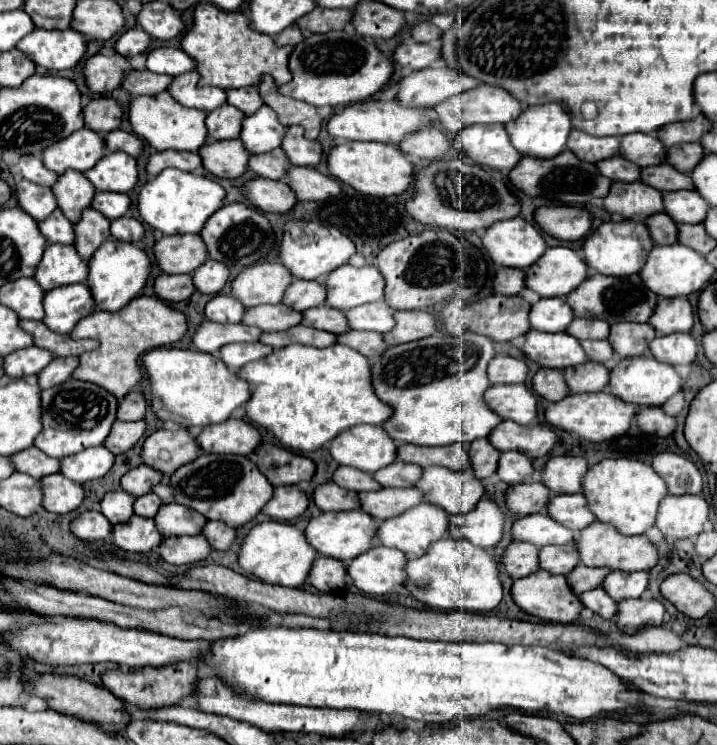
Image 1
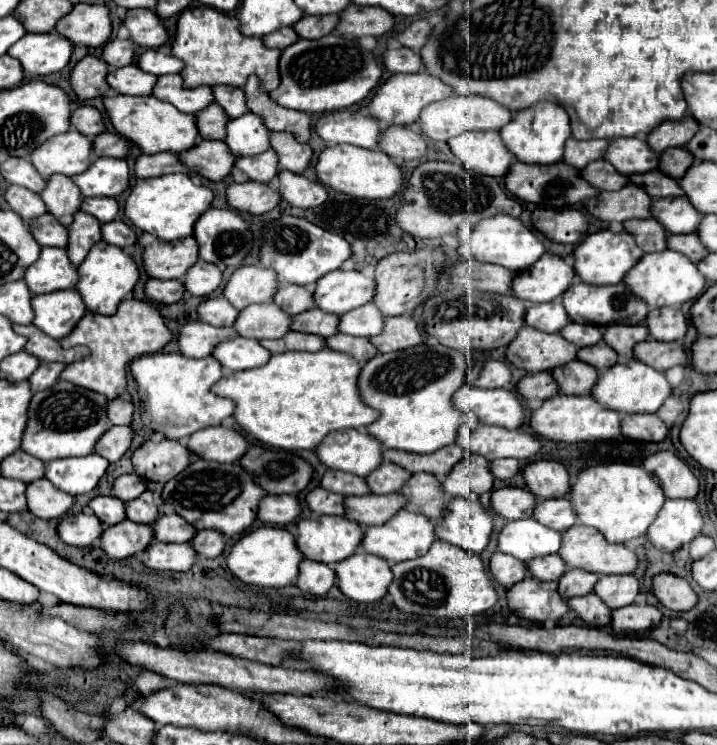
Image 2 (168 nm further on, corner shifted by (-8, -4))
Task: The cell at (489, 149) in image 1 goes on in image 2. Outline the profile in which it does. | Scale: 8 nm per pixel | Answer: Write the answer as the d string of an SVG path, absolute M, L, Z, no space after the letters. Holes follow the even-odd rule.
M464 132L448 140L448 146L466 170L476 170L484 176L504 176L514 160L500 142L498 132Z

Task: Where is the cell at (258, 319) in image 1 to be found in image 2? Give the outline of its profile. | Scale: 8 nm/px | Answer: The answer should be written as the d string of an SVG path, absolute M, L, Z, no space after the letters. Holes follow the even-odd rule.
M274 302L270 304L252 304L244 308L236 322L234 330L244 338L282 338L290 330L290 314L284 314Z

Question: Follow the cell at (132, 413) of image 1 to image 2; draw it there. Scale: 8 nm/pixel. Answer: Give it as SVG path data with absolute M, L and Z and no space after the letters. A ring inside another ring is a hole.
M122 392L120 398L108 402L108 420L110 424L130 424L132 422L134 404L128 392Z

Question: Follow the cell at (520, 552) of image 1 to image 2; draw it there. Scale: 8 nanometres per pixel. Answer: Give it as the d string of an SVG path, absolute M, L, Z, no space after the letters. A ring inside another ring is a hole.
M496 552L490 558L490 574L504 588L510 588L512 584L520 582L526 576L526 570L528 570L528 566L514 556Z

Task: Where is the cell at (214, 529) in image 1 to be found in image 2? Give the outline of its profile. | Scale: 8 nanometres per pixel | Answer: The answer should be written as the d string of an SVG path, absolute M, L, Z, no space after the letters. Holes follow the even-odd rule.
M200 530L194 534L190 544L198 556L216 558L224 550L224 540L226 540L224 534L216 532L216 530Z

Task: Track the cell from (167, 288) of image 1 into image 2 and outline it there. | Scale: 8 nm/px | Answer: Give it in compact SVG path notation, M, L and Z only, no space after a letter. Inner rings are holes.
M150 278L144 286L144 294L150 302L156 304L174 304L182 298L184 286L180 280L156 280Z

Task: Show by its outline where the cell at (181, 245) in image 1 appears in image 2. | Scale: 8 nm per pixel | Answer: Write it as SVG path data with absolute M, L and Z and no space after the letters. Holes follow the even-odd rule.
M194 238L180 242L156 240L142 252L142 268L148 276L160 280L180 280L198 260L198 244Z

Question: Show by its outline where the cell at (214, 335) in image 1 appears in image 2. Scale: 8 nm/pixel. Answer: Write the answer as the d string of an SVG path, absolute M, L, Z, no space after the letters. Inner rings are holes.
M200 320L196 322L188 322L180 328L176 344L180 354L188 356L188 358L204 358L208 354L212 354L212 348L226 340L226 338L236 338L238 334L234 332L234 328L216 328L210 324L204 324Z

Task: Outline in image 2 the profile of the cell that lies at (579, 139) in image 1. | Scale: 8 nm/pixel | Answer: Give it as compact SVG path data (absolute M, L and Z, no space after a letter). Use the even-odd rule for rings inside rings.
M568 138L566 146L564 146L564 158L562 160L568 162L568 166L576 166L578 170L582 170L588 162L602 158L606 146L608 146L608 140Z

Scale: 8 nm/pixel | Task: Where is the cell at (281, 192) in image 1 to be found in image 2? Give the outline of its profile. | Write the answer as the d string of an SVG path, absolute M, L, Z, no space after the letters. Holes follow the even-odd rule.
M252 180L242 184L234 182L226 190L226 202L238 212L264 214L270 212L280 202L280 194L272 190L268 184L260 184Z

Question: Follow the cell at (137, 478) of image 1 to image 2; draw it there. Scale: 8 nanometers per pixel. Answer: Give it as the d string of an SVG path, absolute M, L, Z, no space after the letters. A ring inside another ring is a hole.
M124 474L118 476L112 484L112 496L120 498L122 502L130 502L132 498L138 498L146 490L146 484L136 474Z

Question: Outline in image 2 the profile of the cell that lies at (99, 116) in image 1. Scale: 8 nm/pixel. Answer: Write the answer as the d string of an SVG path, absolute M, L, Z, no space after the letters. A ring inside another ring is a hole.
M80 106L72 112L72 126L80 134L94 138L96 134L104 132L104 116L94 106Z

